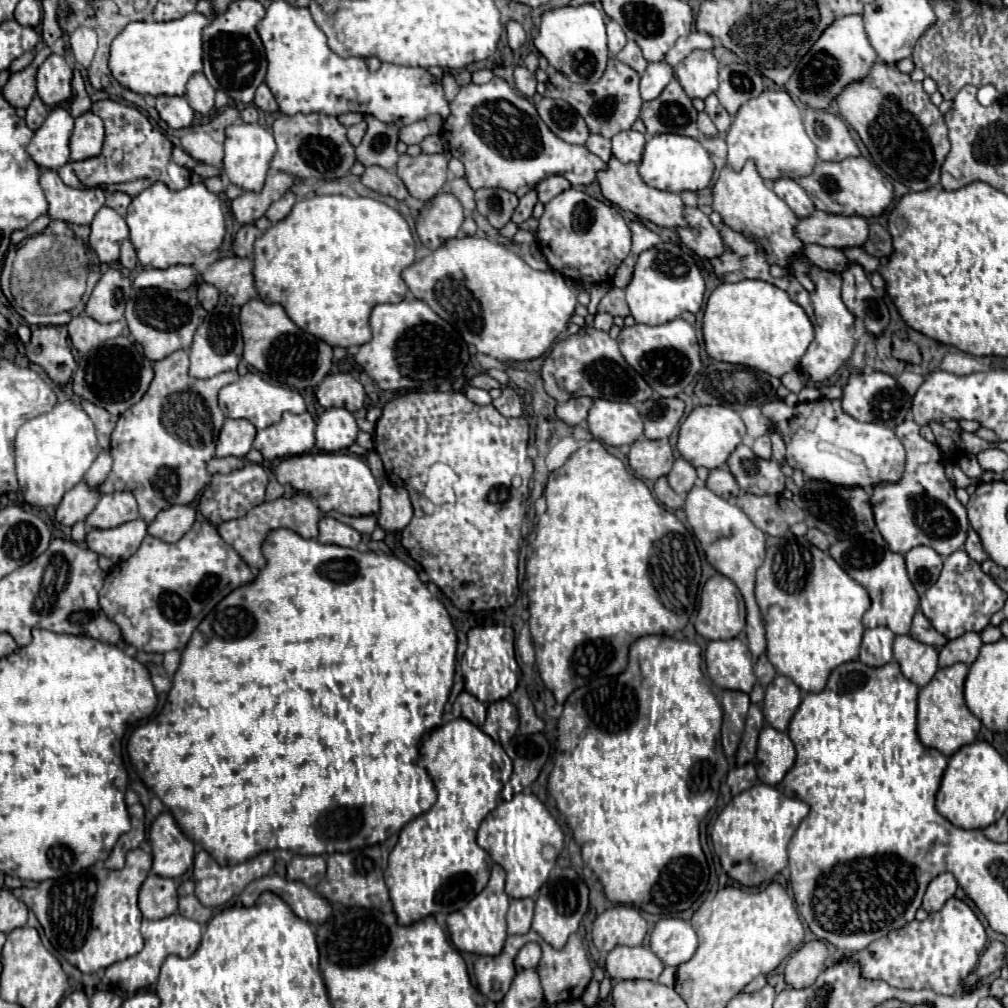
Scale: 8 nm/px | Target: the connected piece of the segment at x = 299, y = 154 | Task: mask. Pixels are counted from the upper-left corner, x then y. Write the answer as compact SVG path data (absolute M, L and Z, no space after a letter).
M300 113L300 115L278 115L272 123L276 139L276 155L270 163L276 171L286 171L300 179L338 179L348 175L354 165L354 147L346 139L346 127L336 117L324 113Z

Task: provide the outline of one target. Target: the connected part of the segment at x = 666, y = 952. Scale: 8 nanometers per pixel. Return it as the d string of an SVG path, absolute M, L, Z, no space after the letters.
M664 917L654 925L650 935L650 949L666 963L666 965L682 965L698 949L698 935L692 925L678 917Z

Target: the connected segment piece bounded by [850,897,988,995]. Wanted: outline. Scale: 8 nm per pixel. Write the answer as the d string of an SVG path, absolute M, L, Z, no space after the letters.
M952 897L940 911L930 913L928 919L912 921L902 929L890 931L888 937L852 953L850 959L858 963L866 979L882 979L898 989L932 989L934 993L956 995L962 991L962 981L976 969L986 943L984 925L974 911L960 899Z

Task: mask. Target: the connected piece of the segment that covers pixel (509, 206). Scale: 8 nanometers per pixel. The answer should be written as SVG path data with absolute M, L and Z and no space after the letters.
M478 189L476 205L478 213L484 215L494 229L500 229L510 221L518 205L518 197L506 189Z

